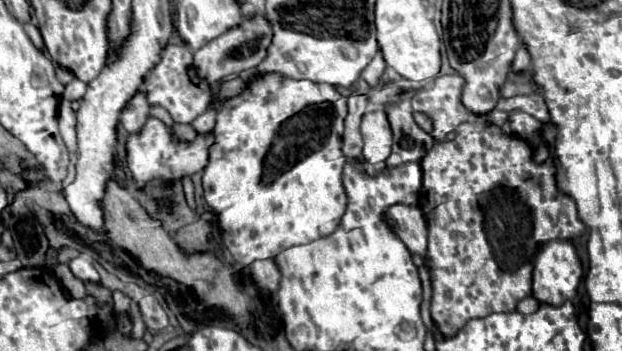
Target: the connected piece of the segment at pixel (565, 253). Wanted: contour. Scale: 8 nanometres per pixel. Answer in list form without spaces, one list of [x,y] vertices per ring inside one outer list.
[[[549,241],[541,249],[533,269],[531,295],[553,307],[573,299],[583,277],[581,261],[569,241]]]

